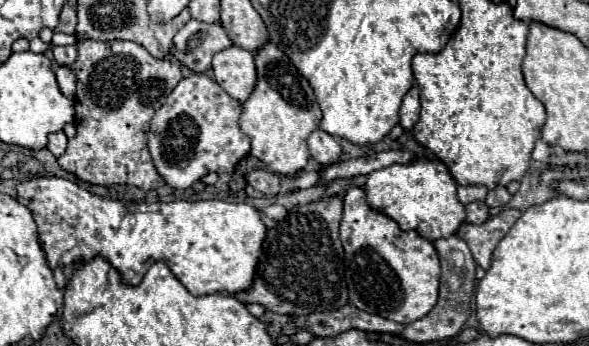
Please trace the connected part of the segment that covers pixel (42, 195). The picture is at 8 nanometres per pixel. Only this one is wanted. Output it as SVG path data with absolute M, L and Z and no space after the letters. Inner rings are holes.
M29 175L25 181L17 183L17 201L21 205L25 205L35 223L37 223L37 235L39 235L39 243L41 243L41 249L45 253L45 259L49 263L51 269L57 269L57 267L65 267L65 265L71 265L71 263L87 263L91 261L93 257L103 257L111 263L111 267L115 267L119 273L121 273L121 279L123 283L127 285L139 285L139 281L143 279L145 271L157 263L157 261L165 261L167 267L171 269L171 273L185 285L185 289L191 293L191 295L211 295L211 293L229 293L233 295L235 291L239 289L247 289L247 285L251 285L251 277L255 275L255 265L257 265L257 259L259 259L259 249L263 245L263 237L265 237L265 225L259 217L259 211L247 203L227 203L227 201L173 201L173 203L139 203L139 201L123 201L123 199L109 199L109 197L101 197L101 195L95 195L91 191L87 191L85 187L69 181L69 179L63 179L63 177L55 177L55 175Z

